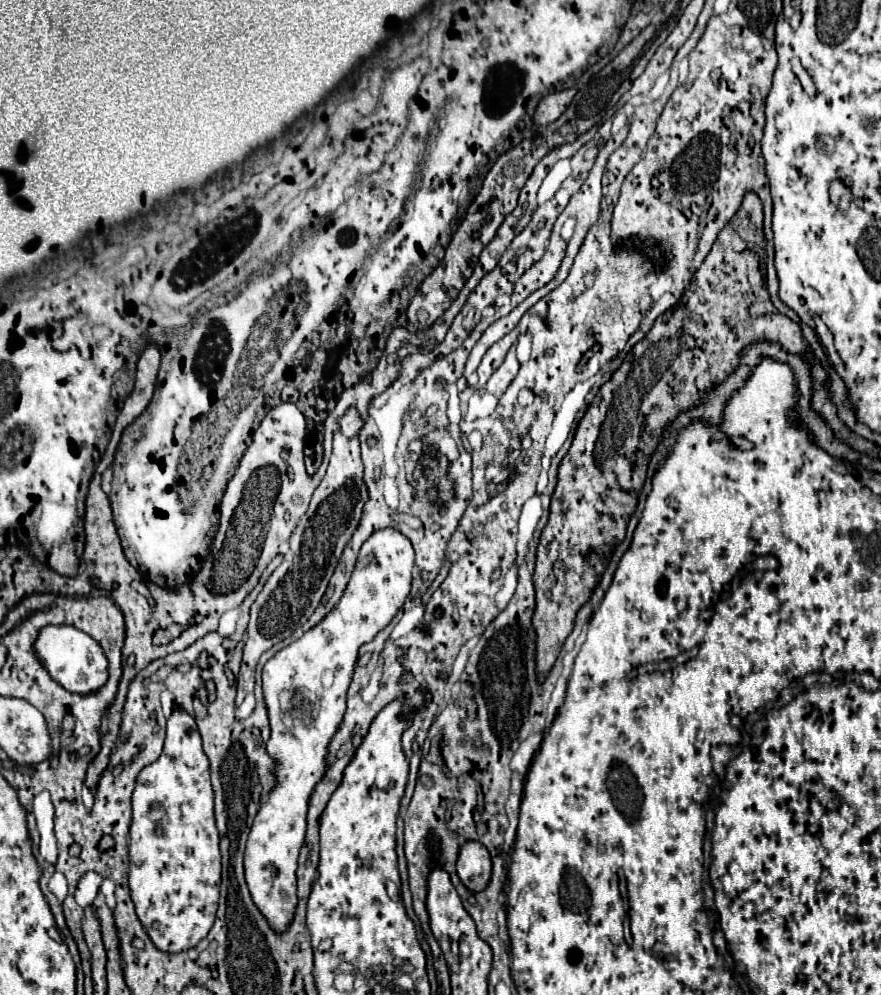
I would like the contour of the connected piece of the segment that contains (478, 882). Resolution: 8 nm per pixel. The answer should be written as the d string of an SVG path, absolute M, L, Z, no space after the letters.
M467 840L467 844L463 844L463 848L459 848L457 876L473 892L481 892L489 884L491 858L483 844L479 844L475 840Z

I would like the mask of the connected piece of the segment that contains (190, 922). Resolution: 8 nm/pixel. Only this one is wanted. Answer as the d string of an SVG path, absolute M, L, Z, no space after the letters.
M175 710L167 720L167 738L161 756L145 766L137 776L132 794L132 820L129 832L129 890L139 922L153 944L163 952L181 952L193 948L213 926L219 882L221 854L219 832L213 816L213 788L209 780L209 760L201 748L201 736L195 718L185 710Z

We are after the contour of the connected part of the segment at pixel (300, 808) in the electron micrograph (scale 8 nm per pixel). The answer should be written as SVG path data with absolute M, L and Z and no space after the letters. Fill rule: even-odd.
M385 528L371 534L371 538L361 546L355 570L351 574L351 580L335 606L333 612L327 614L325 620L321 620L315 628L305 632L299 640L289 644L287 648L279 650L265 666L263 666L263 698L269 712L269 724L271 724L271 738L267 742L267 752L275 760L275 788L269 792L269 800L261 804L255 822L251 826L249 838L247 838L247 850L245 850L245 878L253 896L253 902L263 912L263 916L269 920L271 928L285 930L291 920L297 906L297 856L305 842L305 826L307 826L307 808L311 792L315 790L315 784L323 780L327 772L327 752L329 742L339 730L345 714L345 694L351 684L353 668L357 662L357 650L359 646L367 644L377 636L399 612L399 608L405 604L409 590L411 590L411 574L413 574L413 546L409 538L405 538L399 530ZM291 692L289 700L283 700L283 694ZM287 716L291 720L301 720L305 728L287 728Z

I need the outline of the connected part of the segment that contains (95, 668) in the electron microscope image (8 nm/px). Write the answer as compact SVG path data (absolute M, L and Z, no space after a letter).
M45 626L35 642L37 656L43 660L51 678L59 682L67 692L91 694L107 682L107 656L103 648L85 632L73 626Z

